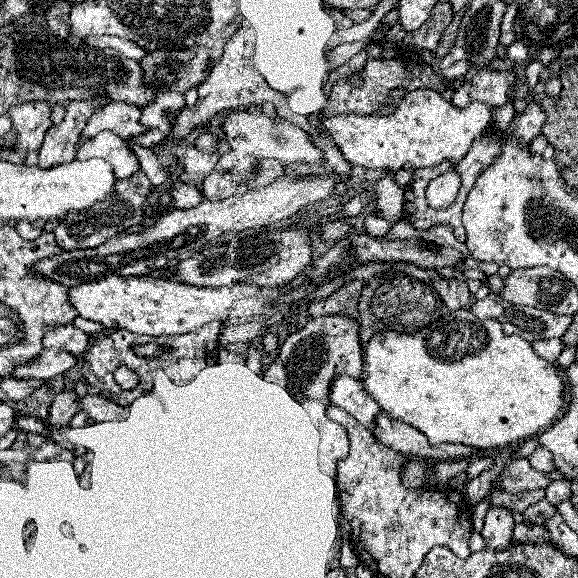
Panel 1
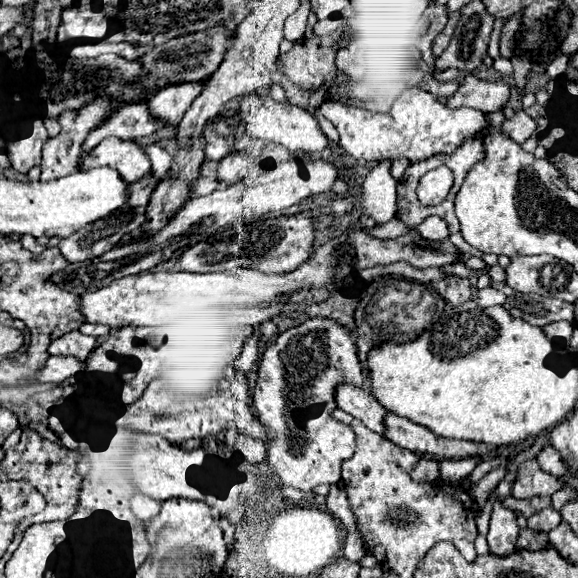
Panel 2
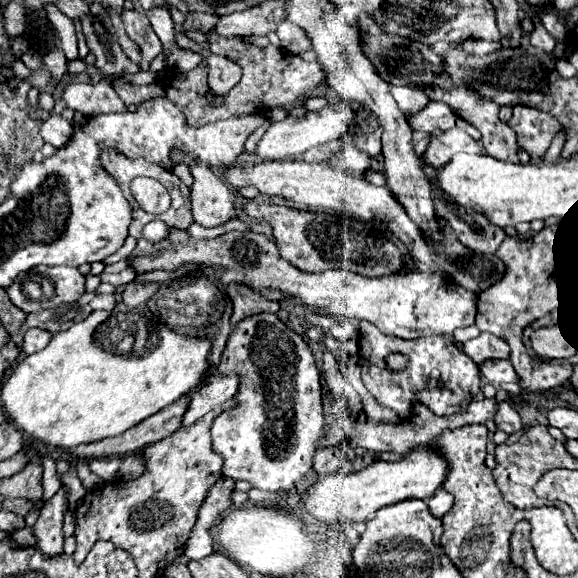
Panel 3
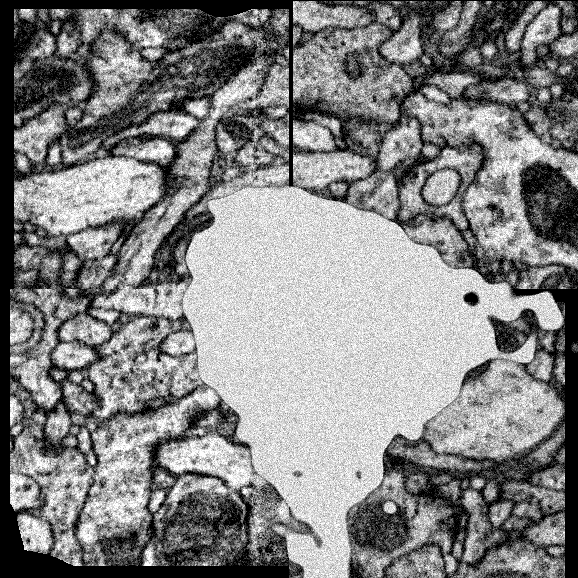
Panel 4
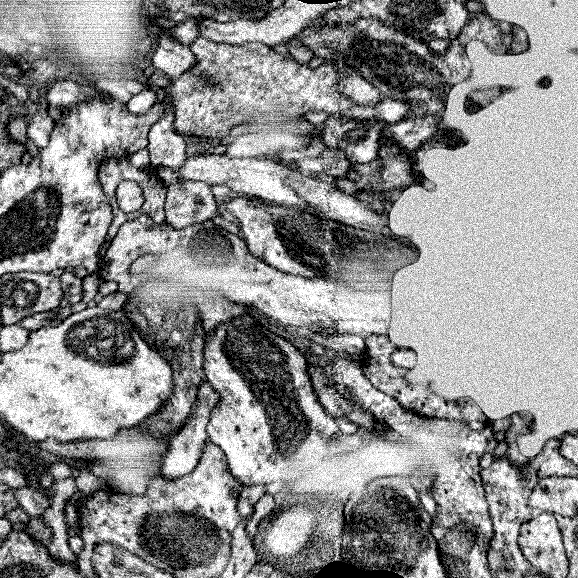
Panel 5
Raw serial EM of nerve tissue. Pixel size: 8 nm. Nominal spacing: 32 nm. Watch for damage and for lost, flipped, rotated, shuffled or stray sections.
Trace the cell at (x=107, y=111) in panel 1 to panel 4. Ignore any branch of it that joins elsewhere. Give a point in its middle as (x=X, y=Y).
(x=177, y=125)

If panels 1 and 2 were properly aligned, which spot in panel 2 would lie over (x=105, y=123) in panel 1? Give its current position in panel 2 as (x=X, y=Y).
(x=106, y=131)

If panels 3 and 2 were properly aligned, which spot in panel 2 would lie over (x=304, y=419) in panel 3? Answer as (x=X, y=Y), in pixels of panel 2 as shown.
(x=270, y=411)

